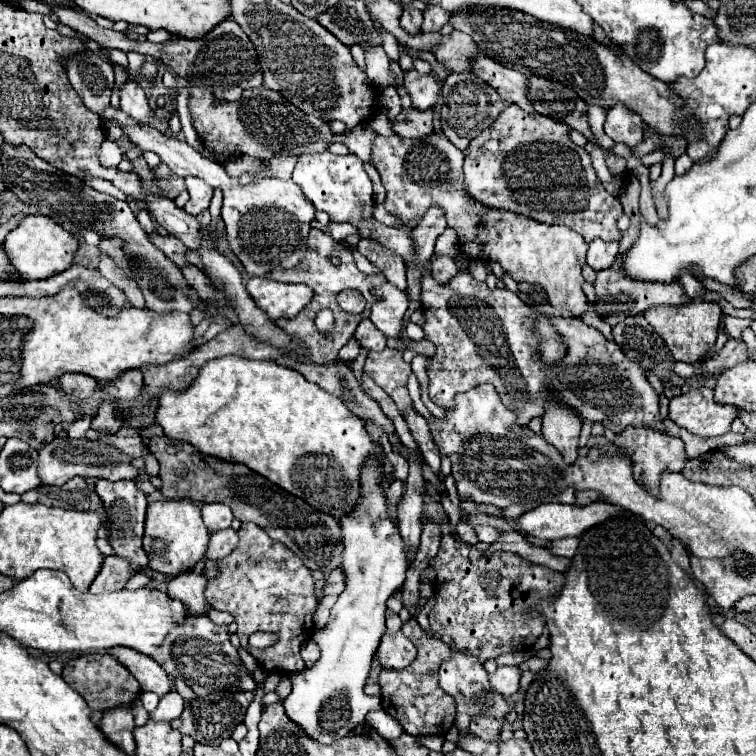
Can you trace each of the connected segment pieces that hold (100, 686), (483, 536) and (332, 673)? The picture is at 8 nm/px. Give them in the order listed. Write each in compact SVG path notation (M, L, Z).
M84 654L84 656L78 656L78 658L70 660L68 664L64 664L62 678L88 702L88 706L92 710L100 710L100 712L116 708L116 706L132 704L132 700L138 696L136 692L140 690L136 678L128 672L128 668L118 664L116 658L112 658L110 654Z
M474 524L474 532L476 532L478 540L484 544L494 544L502 536L502 532L490 524Z
M368 456L368 460L360 466L360 500L340 520L344 544L340 568L346 576L346 590L332 606L328 624L312 634L312 640L320 648L320 658L310 668L288 674L292 692L282 704L288 716L322 744L332 744L334 740L346 736L352 728L364 722L364 716L370 710L382 708L380 696L364 694L364 684L372 656L386 630L386 600L404 584L410 554L410 548L402 540L398 524L392 520L388 510L382 478L382 456Z

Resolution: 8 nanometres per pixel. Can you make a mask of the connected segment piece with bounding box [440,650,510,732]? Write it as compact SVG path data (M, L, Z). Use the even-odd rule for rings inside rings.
M452 650L452 656L442 662L442 666L440 666L440 688L444 692L452 694L456 698L456 702L458 702L456 728L460 732L466 732L468 730L468 724L470 724L470 718L472 716L494 716L494 718L502 718L510 710L510 704L502 696L498 696L496 692L490 690L488 672L484 670L484 666L476 660L476 656L468 656L468 652Z

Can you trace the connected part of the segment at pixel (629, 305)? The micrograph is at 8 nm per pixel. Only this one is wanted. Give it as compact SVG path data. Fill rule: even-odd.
M620 258L612 264L608 270L600 270L598 278L594 282L596 286L596 304L592 306L602 320L606 320L610 326L616 326L618 322L624 320L624 314L640 314L648 310L650 306L656 304L684 304L690 298L684 294L680 282L670 282L670 284L660 284L660 282L638 282L620 272Z

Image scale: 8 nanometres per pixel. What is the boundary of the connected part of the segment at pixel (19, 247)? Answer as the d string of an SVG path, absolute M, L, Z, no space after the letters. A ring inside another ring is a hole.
M32 214L22 218L20 224L6 234L2 248L12 268L16 268L16 274L22 280L46 280L70 268L74 252L78 248L78 240L70 232L66 232L60 224L56 224L52 218L42 214Z

